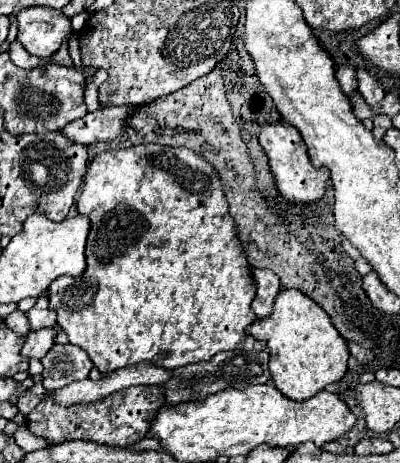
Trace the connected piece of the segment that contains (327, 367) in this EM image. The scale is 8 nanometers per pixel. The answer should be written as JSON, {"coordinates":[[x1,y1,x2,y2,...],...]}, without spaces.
{"coordinates":[[281,290,275,300,275,312,267,320,255,320,245,332,267,342,273,384,291,400,307,400,325,390,325,386,339,382,347,372,349,348,345,338,331,324,331,318,323,314,323,308,299,290]]}

